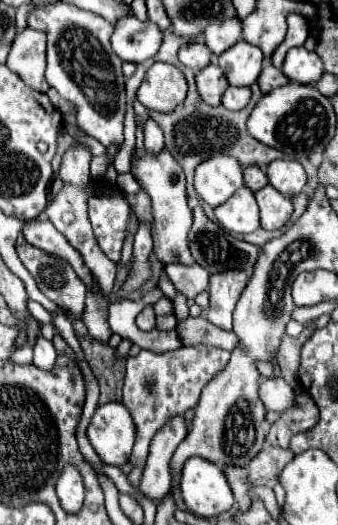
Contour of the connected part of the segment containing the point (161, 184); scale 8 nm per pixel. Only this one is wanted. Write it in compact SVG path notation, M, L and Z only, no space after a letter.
M163 148L159 154L151 154L149 150L143 150L137 154L133 150L131 154L131 174L133 178L141 184L141 188L151 196L153 202L153 216L155 216L155 226L153 226L153 254L163 262L163 264L193 264L191 250L187 246L187 234L191 228L191 208L187 206L187 196L185 196L185 174L179 162L173 160L173 156Z

